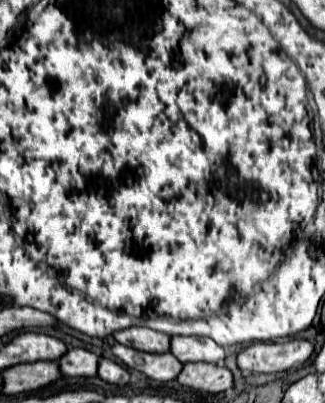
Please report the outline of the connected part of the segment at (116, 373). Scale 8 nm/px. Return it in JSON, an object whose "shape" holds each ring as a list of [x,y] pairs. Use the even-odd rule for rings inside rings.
{"shape":[[[100,359],[100,367],[98,367],[98,377],[106,383],[112,385],[128,385],[132,381],[128,369],[120,363],[114,363],[110,359]]]}

